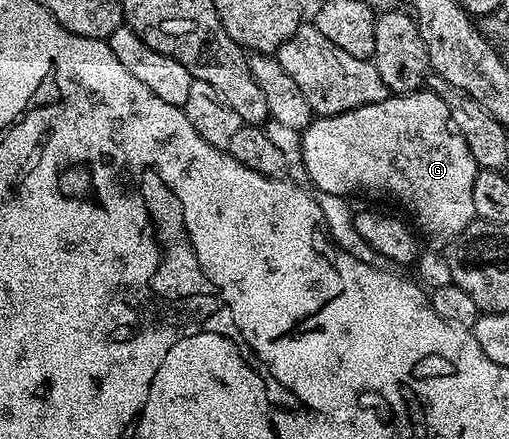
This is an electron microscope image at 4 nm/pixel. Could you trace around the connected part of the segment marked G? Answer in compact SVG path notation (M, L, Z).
M429 91L388 95L380 103L356 107L331 117L318 117L301 134L302 165L309 184L314 184L318 193L345 198L349 198L350 193L394 196L414 216L413 224L430 237L465 234L470 222L475 220L473 188L479 167L476 159L472 159L472 151L468 151L468 143L450 120L450 112L440 95Z

